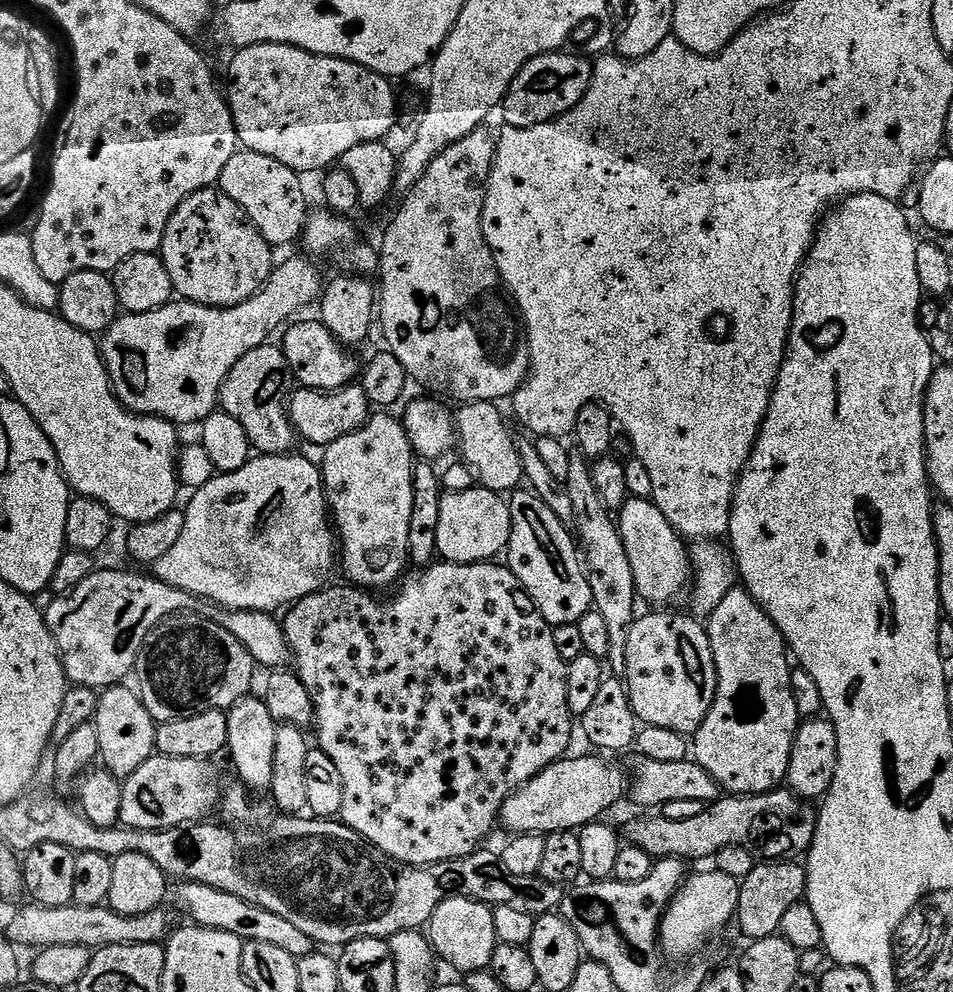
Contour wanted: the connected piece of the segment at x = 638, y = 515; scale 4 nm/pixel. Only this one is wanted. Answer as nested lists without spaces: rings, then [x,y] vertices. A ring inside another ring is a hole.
[[[637,496],[628,499],[620,507],[618,527],[622,546],[626,546],[626,558],[630,558],[630,570],[634,570],[636,594],[648,606],[668,606],[671,600],[676,600],[689,587],[693,579],[690,548],[685,537],[666,522],[666,514],[658,510],[651,499],[643,500]]]

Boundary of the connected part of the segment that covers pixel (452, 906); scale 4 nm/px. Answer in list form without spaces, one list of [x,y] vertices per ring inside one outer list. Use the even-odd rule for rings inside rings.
[[[448,896],[440,903],[438,910],[434,910],[434,914],[428,918],[426,935],[437,957],[443,963],[445,960],[450,967],[457,968],[460,974],[487,969],[494,958],[494,950],[498,943],[494,934],[492,908],[461,896]]]

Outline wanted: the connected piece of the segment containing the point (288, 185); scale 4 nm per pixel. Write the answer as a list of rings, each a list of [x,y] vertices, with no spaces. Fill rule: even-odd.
[[[237,150],[226,162],[226,170],[222,170],[218,181],[220,191],[224,192],[247,214],[248,220],[273,246],[292,244],[304,234],[304,223],[308,221],[310,207],[304,197],[304,188],[300,185],[301,173],[290,166],[282,166],[282,162],[274,162],[274,158],[266,158],[266,154],[258,154],[247,150]]]

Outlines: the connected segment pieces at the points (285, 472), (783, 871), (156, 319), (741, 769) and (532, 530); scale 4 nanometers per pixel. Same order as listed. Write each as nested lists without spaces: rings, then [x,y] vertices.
[[[257,455],[246,466],[217,474],[206,486],[195,489],[188,508],[183,509],[182,538],[164,557],[158,558],[154,566],[156,579],[222,608],[270,613],[325,587],[332,567],[338,564],[338,537],[324,496],[320,464],[311,464],[306,457],[296,455]]]
[[[760,862],[745,880],[740,881],[740,893],[736,899],[735,923],[740,923],[740,932],[745,941],[751,942],[770,938],[779,933],[782,918],[786,918],[786,910],[790,906],[801,903],[805,899],[804,891],[808,873],[796,862]]]
[[[300,256],[285,264],[277,263],[260,291],[233,308],[211,308],[205,304],[177,299],[158,310],[117,316],[98,340],[100,357],[112,380],[114,394],[131,412],[157,416],[177,426],[199,425],[211,412],[217,411],[220,387],[226,374],[234,370],[234,362],[250,354],[250,350],[269,343],[273,339],[272,335],[276,331],[279,333],[293,318],[299,317],[307,304],[315,305],[319,301],[322,295],[320,272],[312,265],[315,263],[311,259]]]
[[[743,586],[730,589],[722,602],[706,617],[706,627],[712,657],[716,667],[716,697],[710,714],[694,734],[690,752],[696,764],[702,766],[720,784],[725,793],[733,796],[753,796],[771,792],[785,783],[790,766],[790,750],[796,737],[796,729],[802,723],[798,706],[794,706],[792,693],[793,669],[790,664],[788,645],[774,622],[759,606]]]
[[[520,490],[508,500],[510,510],[510,538],[506,549],[507,567],[518,578],[524,591],[532,597],[536,609],[542,614],[545,622],[552,627],[558,625],[579,624],[584,615],[592,608],[592,595],[588,585],[587,575],[582,567],[582,560],[577,541],[570,531],[569,525],[542,502],[542,498],[531,490]]]

